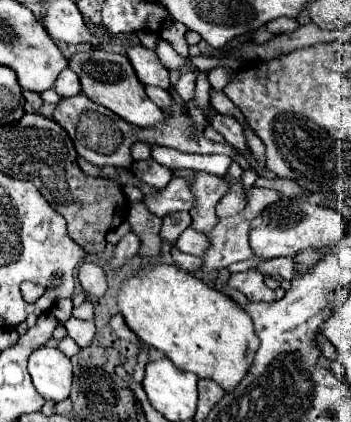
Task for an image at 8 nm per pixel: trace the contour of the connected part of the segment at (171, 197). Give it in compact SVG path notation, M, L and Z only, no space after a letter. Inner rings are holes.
M171 178L171 182L155 194L143 196L143 204L149 208L151 214L163 218L169 212L175 210L191 210L195 204L195 198L187 186L189 182L185 178Z

